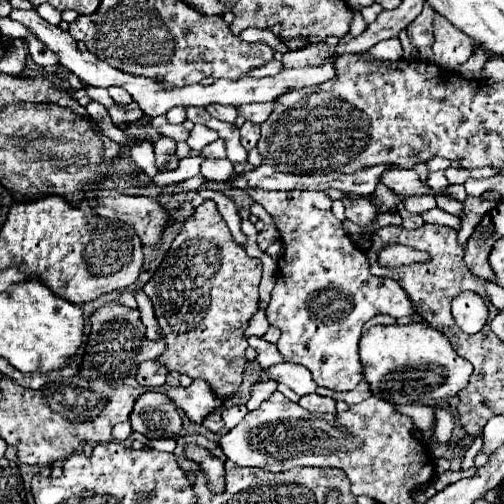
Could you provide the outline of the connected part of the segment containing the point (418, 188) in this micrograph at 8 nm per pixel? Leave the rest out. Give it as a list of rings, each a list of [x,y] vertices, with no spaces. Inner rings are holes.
[[[390,165],[382,175],[380,175],[380,183],[384,183],[388,189],[400,193],[400,195],[430,195],[434,193],[426,183],[422,183],[416,175],[414,169],[400,169]]]

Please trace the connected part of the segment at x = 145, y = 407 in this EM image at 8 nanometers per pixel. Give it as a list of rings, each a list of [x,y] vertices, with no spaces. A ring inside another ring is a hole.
[[[146,391],[130,413],[132,429],[142,435],[178,435],[184,427],[176,403],[158,391]]]

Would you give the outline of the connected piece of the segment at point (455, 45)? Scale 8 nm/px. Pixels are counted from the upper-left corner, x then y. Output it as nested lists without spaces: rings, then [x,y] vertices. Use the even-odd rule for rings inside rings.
[[[442,15],[434,17],[434,39],[434,63],[446,71],[468,61],[474,51],[474,41]]]

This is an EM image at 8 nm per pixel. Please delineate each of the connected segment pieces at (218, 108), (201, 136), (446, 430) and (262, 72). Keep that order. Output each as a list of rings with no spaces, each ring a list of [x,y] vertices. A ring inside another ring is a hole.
[[[208,105],[206,111],[220,119],[220,121],[228,121],[228,123],[234,123],[236,121],[236,109],[234,107],[224,107],[224,105]]]
[[[194,125],[194,129],[190,131],[190,137],[188,137],[186,143],[190,145],[190,149],[200,151],[204,145],[216,141],[218,137],[220,137],[220,135],[218,135],[214,129],[208,129],[206,125]]]
[[[432,407],[434,413],[436,413],[436,419],[438,419],[438,425],[436,425],[436,441],[440,443],[446,443],[452,439],[452,429],[454,429],[454,415],[448,411],[448,409],[442,409],[442,407]]]
[[[270,61],[270,63],[266,63],[266,65],[262,65],[260,69],[254,69],[250,75],[252,77],[268,77],[268,75],[276,75],[276,73],[280,73],[284,67],[282,67],[282,63],[280,61]]]

